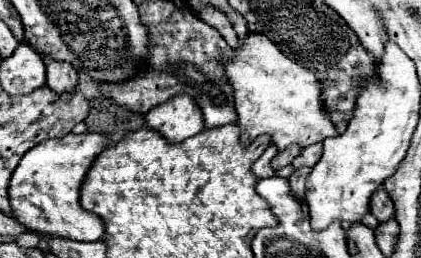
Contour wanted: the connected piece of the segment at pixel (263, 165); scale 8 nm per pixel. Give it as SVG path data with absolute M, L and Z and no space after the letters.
M272 144L266 148L266 152L252 164L252 172L258 176L258 178L266 178L266 176L274 176L274 170L270 168L270 160L274 158L274 154L278 152L278 148Z

